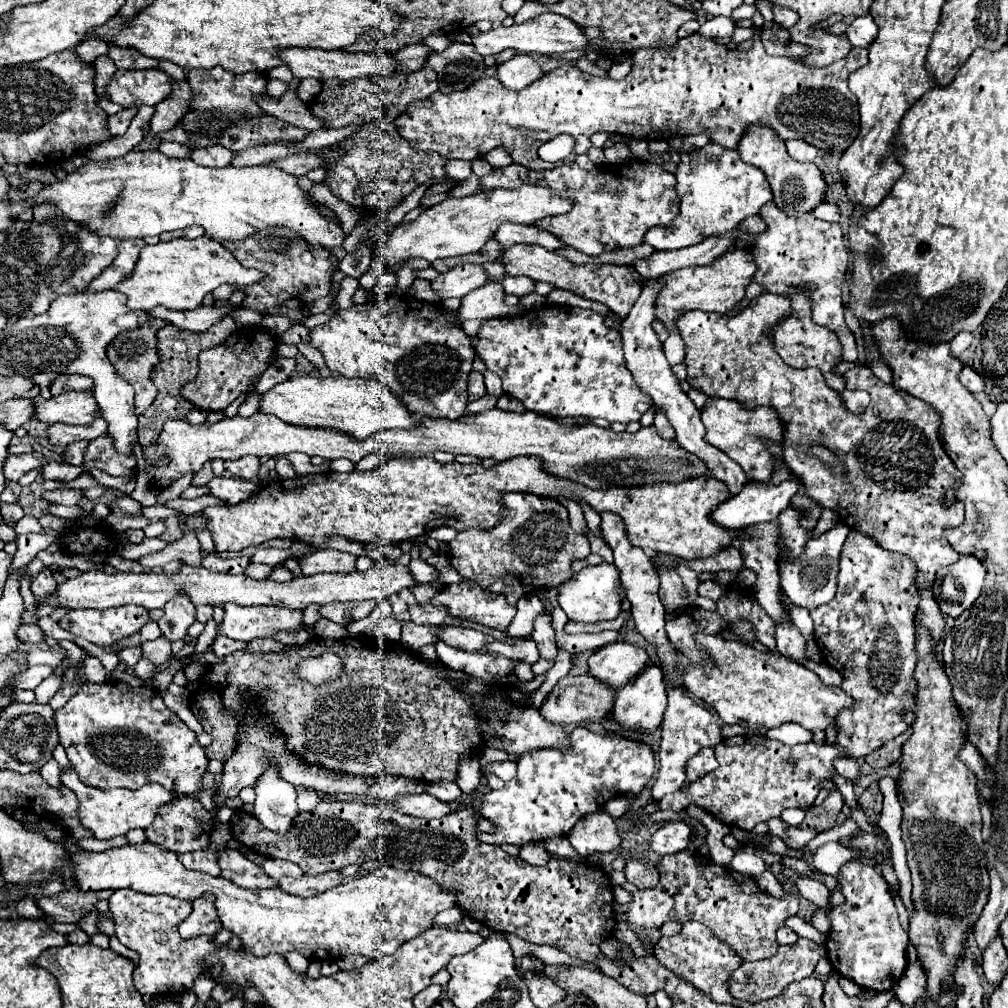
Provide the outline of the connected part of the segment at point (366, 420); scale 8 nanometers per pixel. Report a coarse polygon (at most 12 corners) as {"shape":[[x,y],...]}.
{"shape":[[294,376],[260,412],[364,440],[414,428],[378,380]]}

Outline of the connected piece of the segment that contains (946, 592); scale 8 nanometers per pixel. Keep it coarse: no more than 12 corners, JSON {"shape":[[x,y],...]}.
{"shape":[[960,556],[934,580],[946,616],[960,616],[982,594],[986,568]]}

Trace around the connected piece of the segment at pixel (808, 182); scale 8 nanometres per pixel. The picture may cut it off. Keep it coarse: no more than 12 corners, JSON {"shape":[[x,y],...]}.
{"shape":[[748,128],[738,152],[766,174],[786,214],[824,200],[816,164],[792,160],[784,140]]}

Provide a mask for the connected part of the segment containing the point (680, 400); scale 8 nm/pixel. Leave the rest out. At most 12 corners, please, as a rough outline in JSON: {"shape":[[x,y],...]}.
{"shape":[[648,280],[622,322],[628,370],[664,408],[680,446],[732,494],[744,470],[704,440],[652,322],[658,280]]}

